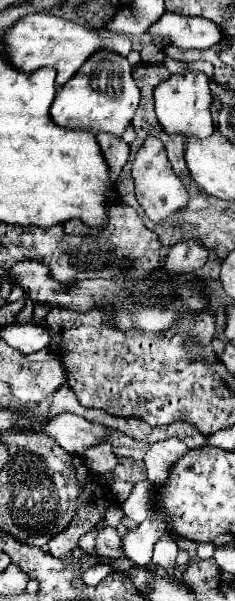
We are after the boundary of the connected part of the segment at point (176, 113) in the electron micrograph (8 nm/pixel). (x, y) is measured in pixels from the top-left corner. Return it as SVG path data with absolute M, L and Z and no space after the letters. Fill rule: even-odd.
M183 73L183 75L171 75L171 79L163 81L155 89L155 115L159 125L169 135L181 135L181 137L195 137L205 139L209 137L215 127L211 119L211 105L213 97L209 91L209 79L205 73Z

